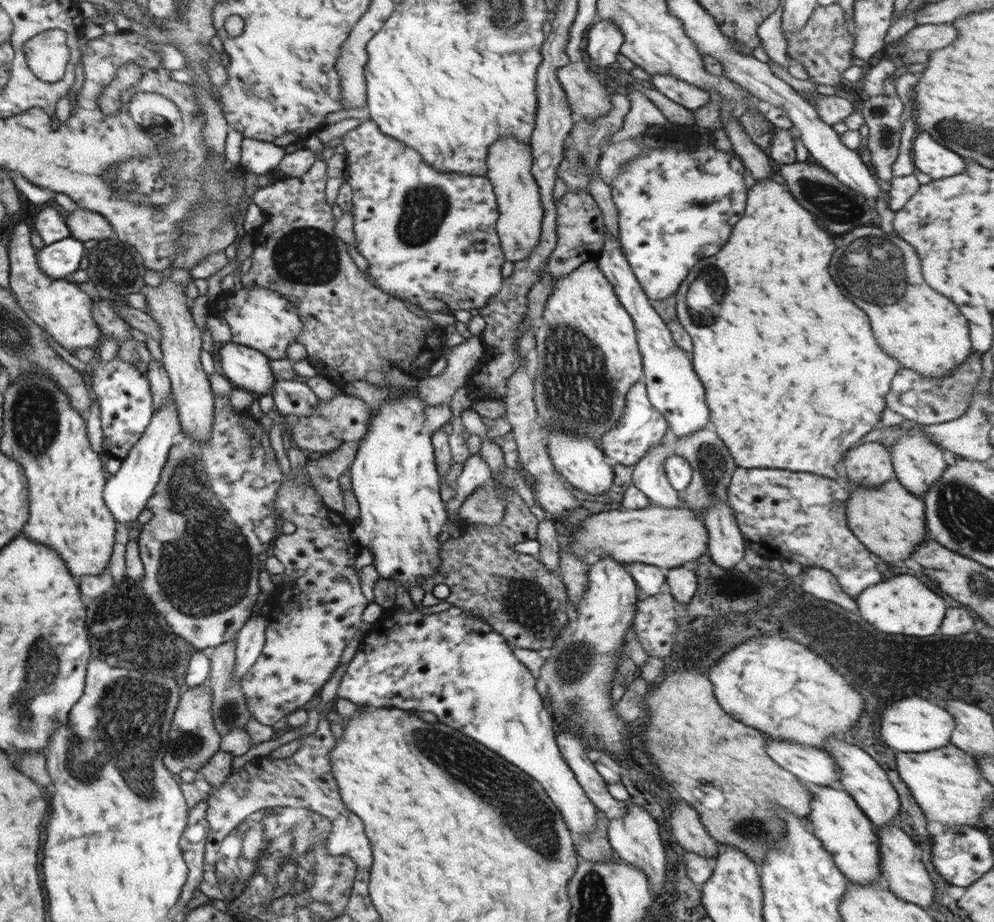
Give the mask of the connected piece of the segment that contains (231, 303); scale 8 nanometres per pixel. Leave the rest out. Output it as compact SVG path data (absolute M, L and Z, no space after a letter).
M241 283L231 290L224 291L214 305L217 316L226 319L231 328L231 340L250 348L255 348L272 360L287 358L286 349L296 342L303 333L303 322L297 315L297 306L289 302L279 292L253 286L247 288Z

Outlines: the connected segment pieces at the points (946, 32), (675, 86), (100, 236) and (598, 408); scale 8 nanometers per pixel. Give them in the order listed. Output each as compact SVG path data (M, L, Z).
M950 23L917 26L910 30L900 41L904 41L907 50L926 50L931 52L948 46L958 31Z
M653 74L649 81L653 88L690 110L700 108L710 100L709 92L671 74Z
M82 207L70 212L65 221L71 237L83 243L87 240L100 241L115 236L115 229L104 216Z
M597 261L583 262L561 277L553 277L553 291L546 301L540 324L535 329L534 404L546 439L556 428L568 434L601 439L614 429L626 408L630 388L643 378L643 358L630 313L620 302L614 287L599 269Z

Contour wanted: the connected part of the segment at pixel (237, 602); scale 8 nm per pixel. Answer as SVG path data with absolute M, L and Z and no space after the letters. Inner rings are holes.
M217 396L215 404L215 418L212 423L212 438L208 442L198 442L194 438L184 436L180 444L176 444L170 450L170 458L163 470L162 479L159 480L158 486L155 488L154 494L151 496L150 502L147 504L148 510L152 512L152 517L147 523L140 526L136 537L138 538L139 555L144 565L144 576L141 580L134 582L138 588L142 588L142 592L156 604L156 608L160 610L160 614L165 616L167 623L172 626L172 630L188 640L194 649L210 651L224 642L236 636L239 630L247 623L254 604L258 600L258 556L266 551L272 544L280 532L280 522L274 517L276 509L274 509L274 502L276 502L276 493L279 486L283 482L282 468L278 459L276 459L276 452L272 449L269 440L269 434L264 430L259 419L256 419L251 414L236 412L227 396Z

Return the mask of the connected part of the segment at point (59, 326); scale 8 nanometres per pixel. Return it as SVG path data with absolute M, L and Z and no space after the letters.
M24 221L13 228L7 249L10 261L8 287L15 293L19 307L71 354L76 348L94 346L100 338L100 328L93 317L92 298L80 286L65 279L51 279L41 269L38 252L30 243L30 229Z

